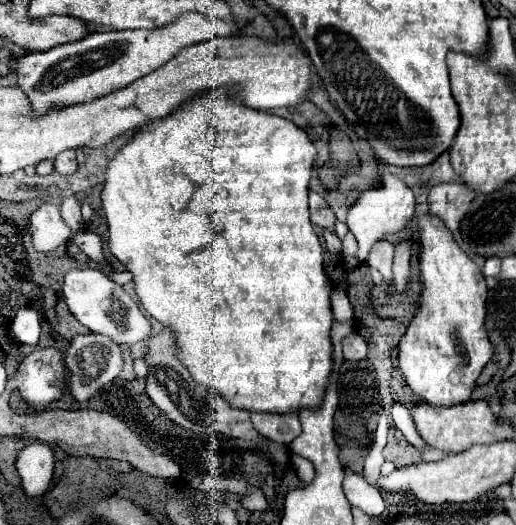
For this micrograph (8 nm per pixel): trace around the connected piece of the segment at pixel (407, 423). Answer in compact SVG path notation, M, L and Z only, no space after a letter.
M394 404L392 408L392 418L394 418L394 426L404 434L404 438L414 446L414 448L428 448L426 442L422 440L422 436L416 432L414 420L410 416L410 410L402 404Z

